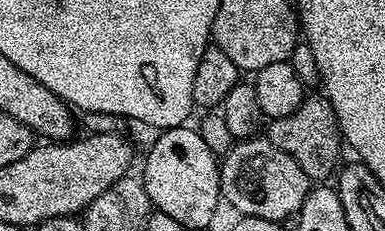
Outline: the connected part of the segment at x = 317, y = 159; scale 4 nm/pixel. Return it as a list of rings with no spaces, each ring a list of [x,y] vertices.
[[[307,97],[295,109],[295,113],[287,113],[287,117],[270,119],[267,123],[267,138],[275,149],[283,149],[287,157],[291,157],[307,173],[310,181],[325,181],[329,174],[332,176],[338,170],[341,159],[341,147],[343,151],[343,140],[341,138],[341,126],[335,117],[335,109],[329,100],[324,97]]]

